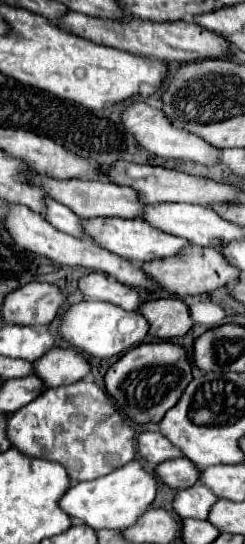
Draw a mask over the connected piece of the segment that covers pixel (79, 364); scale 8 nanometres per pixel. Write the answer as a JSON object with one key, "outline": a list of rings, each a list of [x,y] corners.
{"outline":[[[56,347],[46,353],[46,357],[34,361],[34,369],[38,369],[36,375],[42,377],[46,387],[60,387],[82,381],[86,375],[90,375],[92,365],[78,349]]]}

